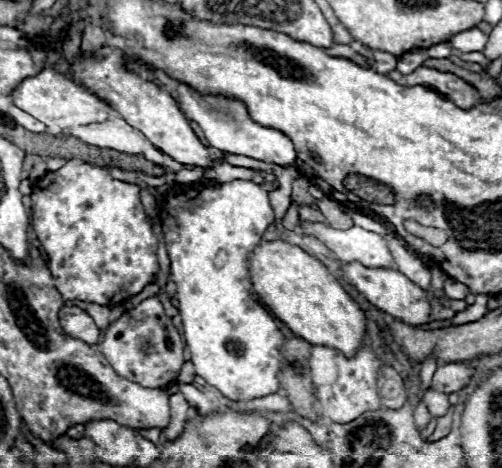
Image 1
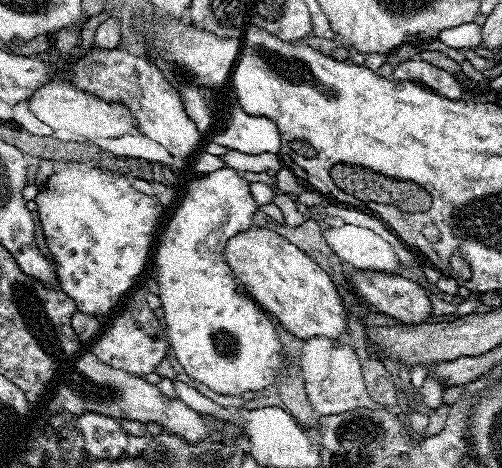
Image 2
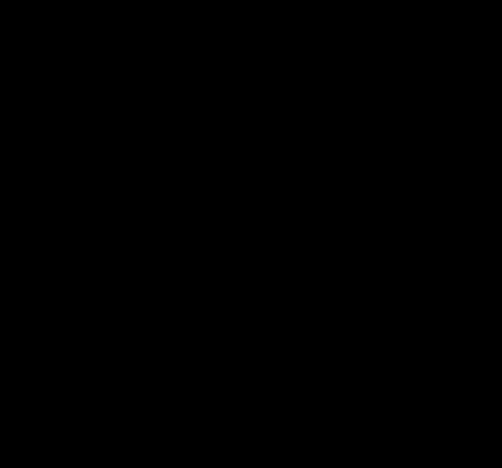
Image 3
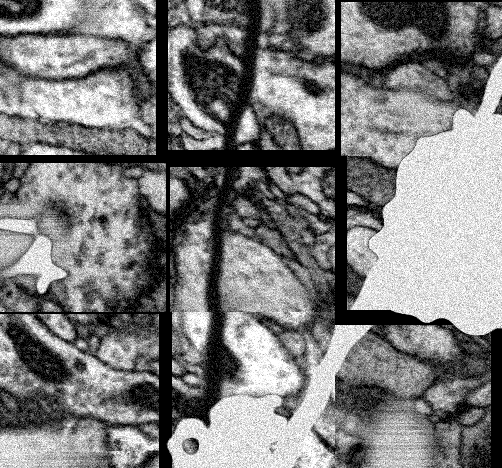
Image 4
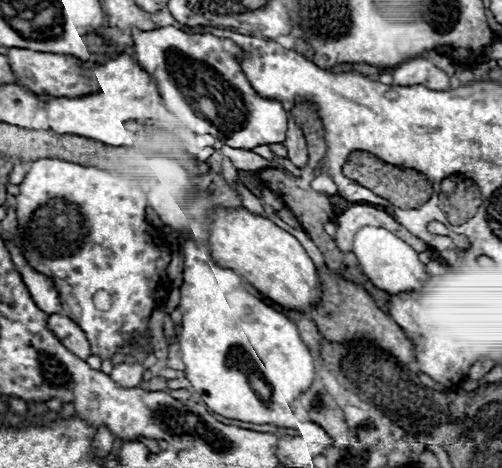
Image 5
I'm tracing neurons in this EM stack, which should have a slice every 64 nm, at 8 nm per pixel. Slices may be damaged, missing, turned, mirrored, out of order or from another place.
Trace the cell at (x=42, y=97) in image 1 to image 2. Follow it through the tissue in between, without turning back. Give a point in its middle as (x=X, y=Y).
(x=80, y=115)

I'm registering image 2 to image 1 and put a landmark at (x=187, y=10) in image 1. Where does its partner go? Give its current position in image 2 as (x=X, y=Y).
(x=197, y=16)

